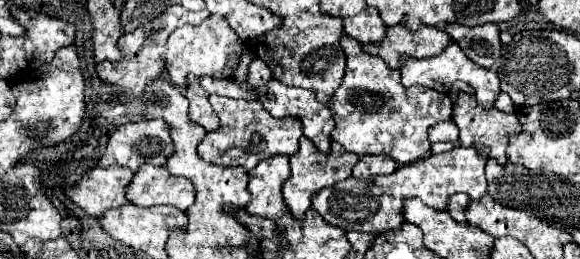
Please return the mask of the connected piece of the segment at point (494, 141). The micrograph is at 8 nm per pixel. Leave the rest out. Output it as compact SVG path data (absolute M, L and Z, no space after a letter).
M458 93L454 107L452 107L452 121L458 125L460 129L460 145L462 147L470 147L474 143L482 143L490 149L490 157L496 159L500 165L504 165L506 159L506 145L508 145L508 137L514 133L520 133L522 125L518 121L516 115L508 115L504 111L498 111L496 107L492 109L484 109L478 105L474 95L466 95L466 93Z

